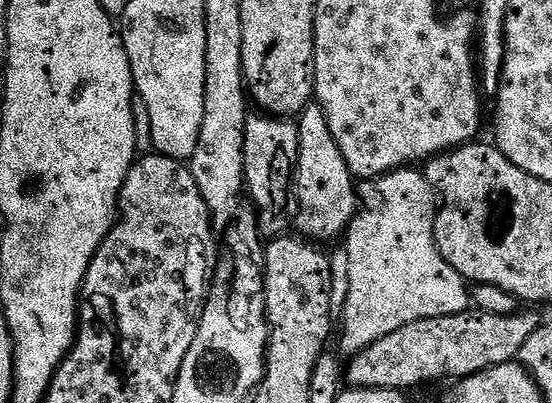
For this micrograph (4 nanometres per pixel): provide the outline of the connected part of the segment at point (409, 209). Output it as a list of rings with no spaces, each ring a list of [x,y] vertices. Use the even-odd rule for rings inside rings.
[[[408,166],[398,168],[396,172],[388,172],[385,176],[380,176],[378,180],[365,180],[358,185],[357,195],[359,207],[356,211],[351,227],[345,233],[345,245],[349,252],[349,296],[345,302],[344,310],[341,315],[343,322],[343,348],[347,354],[364,352],[373,342],[393,334],[393,330],[401,330],[401,326],[409,326],[409,322],[421,322],[425,318],[445,318],[449,314],[461,314],[468,311],[473,304],[473,296],[469,291],[468,281],[463,279],[449,262],[439,252],[439,247],[435,241],[435,217],[437,215],[437,193],[427,181],[426,175],[418,167]]]

